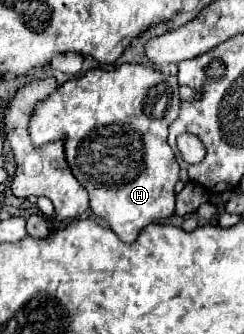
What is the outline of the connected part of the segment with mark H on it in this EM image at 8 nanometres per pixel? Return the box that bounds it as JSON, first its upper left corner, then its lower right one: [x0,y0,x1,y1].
[30,64,180,242]

